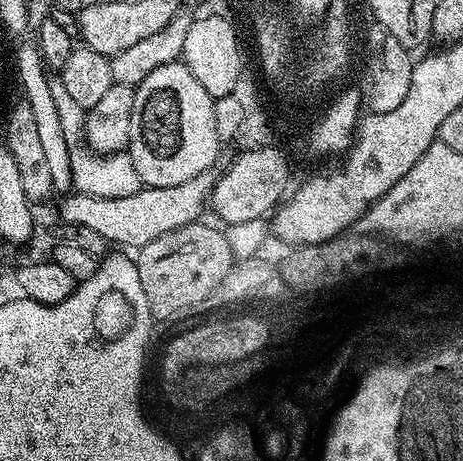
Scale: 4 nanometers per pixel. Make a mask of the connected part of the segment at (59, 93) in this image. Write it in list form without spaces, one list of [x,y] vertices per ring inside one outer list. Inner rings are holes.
[[[50,77],[49,84],[52,99],[55,100],[56,111],[59,112],[60,127],[63,128],[63,136],[66,138],[69,149],[71,149],[72,189],[78,194],[86,194],[87,196],[95,196],[96,198],[131,196],[137,190],[142,189],[143,183],[141,177],[135,168],[135,164],[129,159],[128,153],[94,154],[92,150],[82,148],[87,111],[79,108],[79,103],[72,96],[67,96],[67,88],[63,88],[60,77]]]

